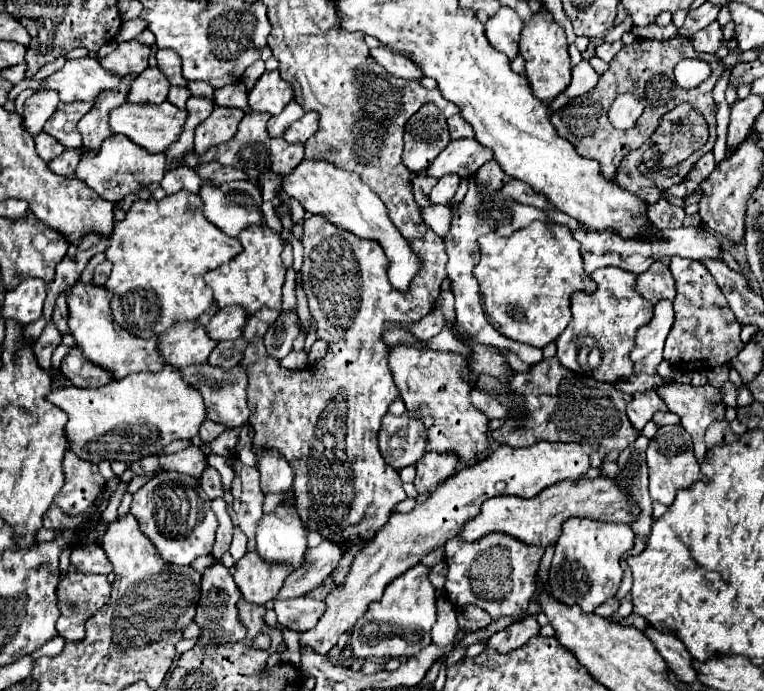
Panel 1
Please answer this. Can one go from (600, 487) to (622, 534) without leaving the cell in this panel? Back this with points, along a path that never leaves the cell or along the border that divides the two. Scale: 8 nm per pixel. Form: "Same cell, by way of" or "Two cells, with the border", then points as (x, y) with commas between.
Two cells, with the border (555, 545), (561, 535), (563, 524), (572, 517), (631, 525)

